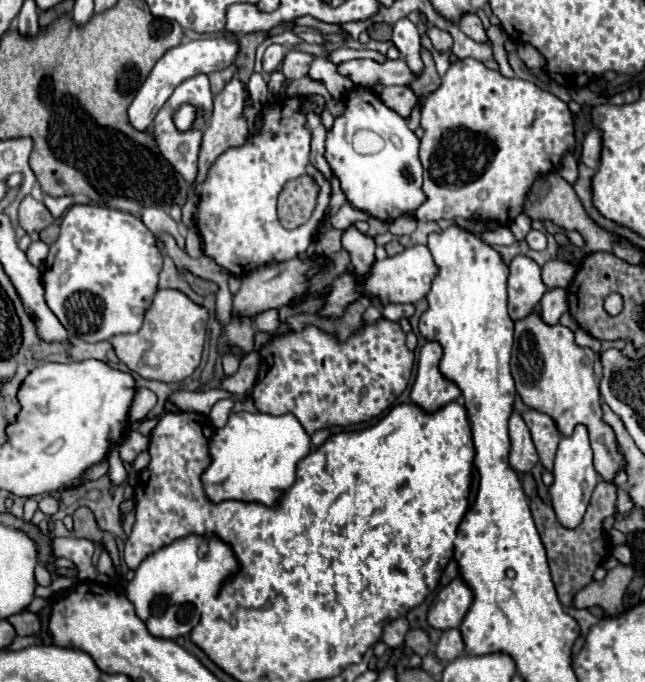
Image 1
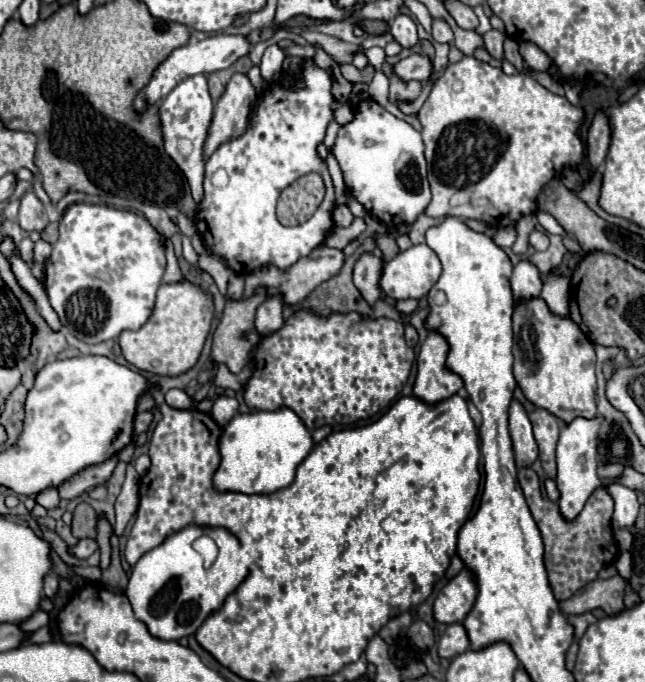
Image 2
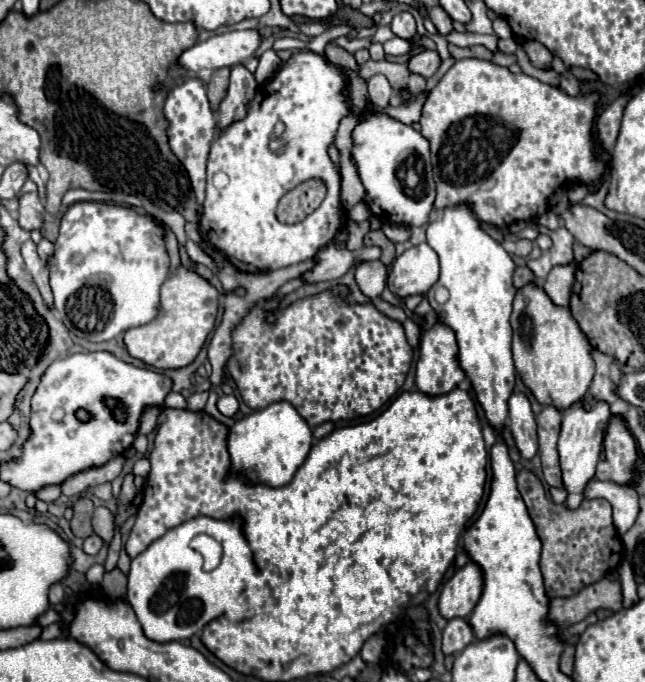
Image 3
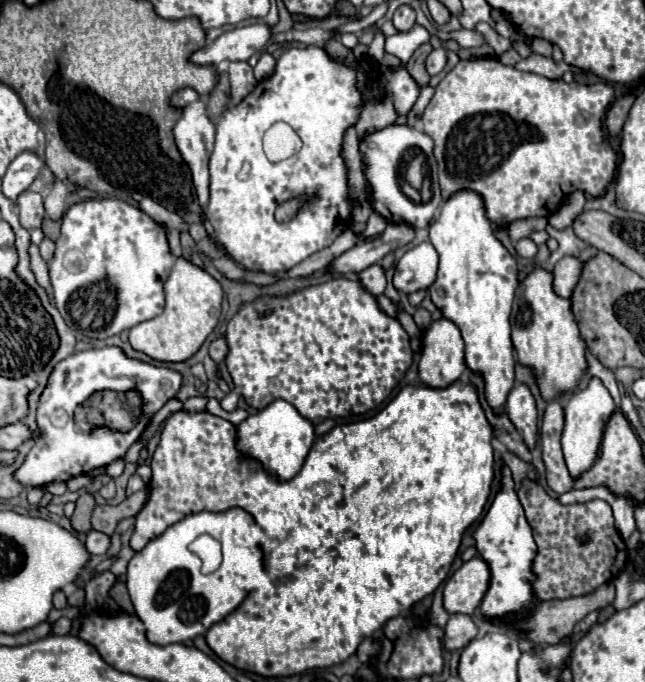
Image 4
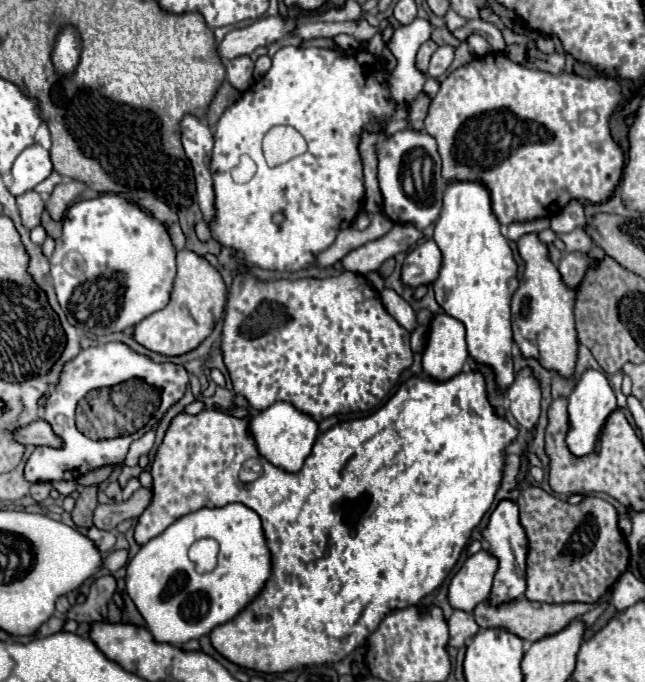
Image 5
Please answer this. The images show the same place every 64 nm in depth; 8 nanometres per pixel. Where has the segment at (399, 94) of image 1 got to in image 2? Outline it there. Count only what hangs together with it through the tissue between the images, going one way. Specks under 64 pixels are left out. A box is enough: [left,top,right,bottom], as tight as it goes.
[384,64,422,102]

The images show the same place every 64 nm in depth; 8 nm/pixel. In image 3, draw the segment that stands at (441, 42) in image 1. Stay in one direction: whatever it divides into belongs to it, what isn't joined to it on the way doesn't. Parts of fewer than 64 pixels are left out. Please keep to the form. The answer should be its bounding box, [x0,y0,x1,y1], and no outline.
[430,8,452,36]

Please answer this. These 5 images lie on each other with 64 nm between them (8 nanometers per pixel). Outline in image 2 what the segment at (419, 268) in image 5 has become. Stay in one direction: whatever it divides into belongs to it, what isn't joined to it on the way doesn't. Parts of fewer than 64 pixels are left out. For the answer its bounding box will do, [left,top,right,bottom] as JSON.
[378,244,442,300]

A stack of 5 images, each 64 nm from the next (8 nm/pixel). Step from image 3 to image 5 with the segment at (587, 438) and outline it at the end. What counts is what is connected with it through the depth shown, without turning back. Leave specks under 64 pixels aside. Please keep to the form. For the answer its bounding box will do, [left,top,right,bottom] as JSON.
[566,370,616,458]

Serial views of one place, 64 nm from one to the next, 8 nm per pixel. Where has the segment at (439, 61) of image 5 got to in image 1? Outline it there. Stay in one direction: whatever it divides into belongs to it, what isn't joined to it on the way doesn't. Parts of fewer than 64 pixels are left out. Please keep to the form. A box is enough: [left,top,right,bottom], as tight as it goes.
[338,58,414,88]

